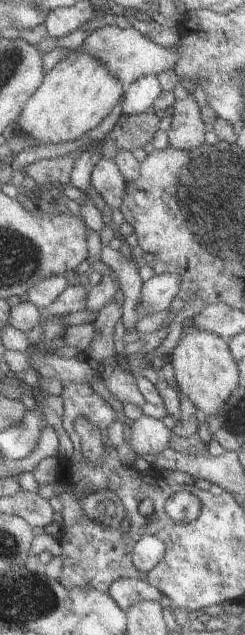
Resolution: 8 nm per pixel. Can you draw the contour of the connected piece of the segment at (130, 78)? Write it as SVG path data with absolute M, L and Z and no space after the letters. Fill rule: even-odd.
M110 25L94 31L76 50L99 58L126 86L148 75L159 75L168 68L174 69L180 60L180 53L176 48L164 48L154 44L152 40L148 40L142 32L134 28L124 29Z

